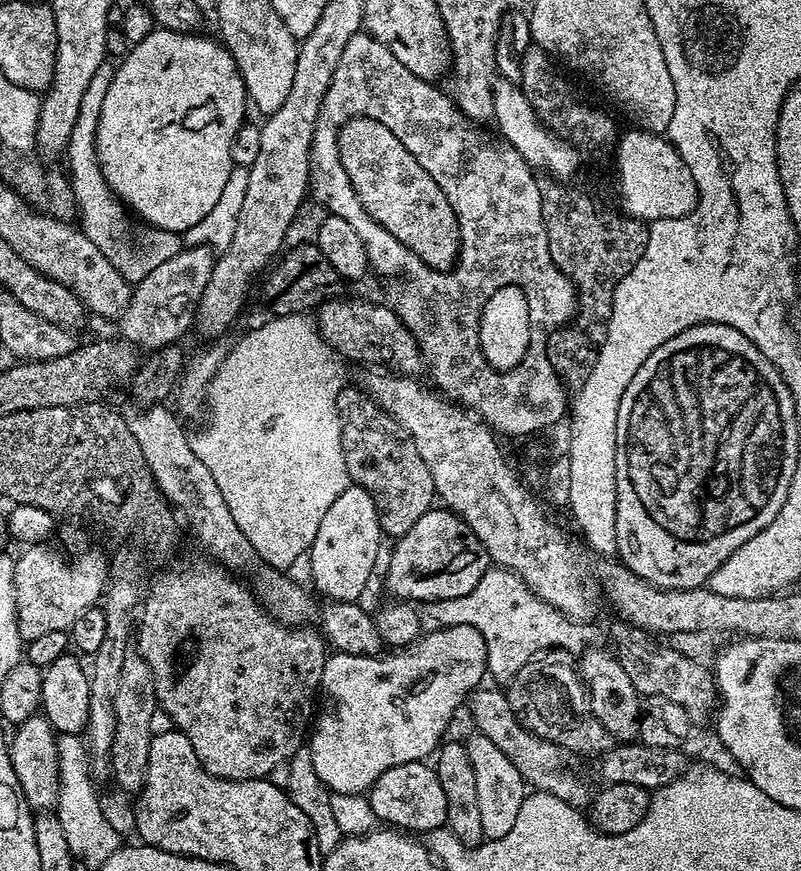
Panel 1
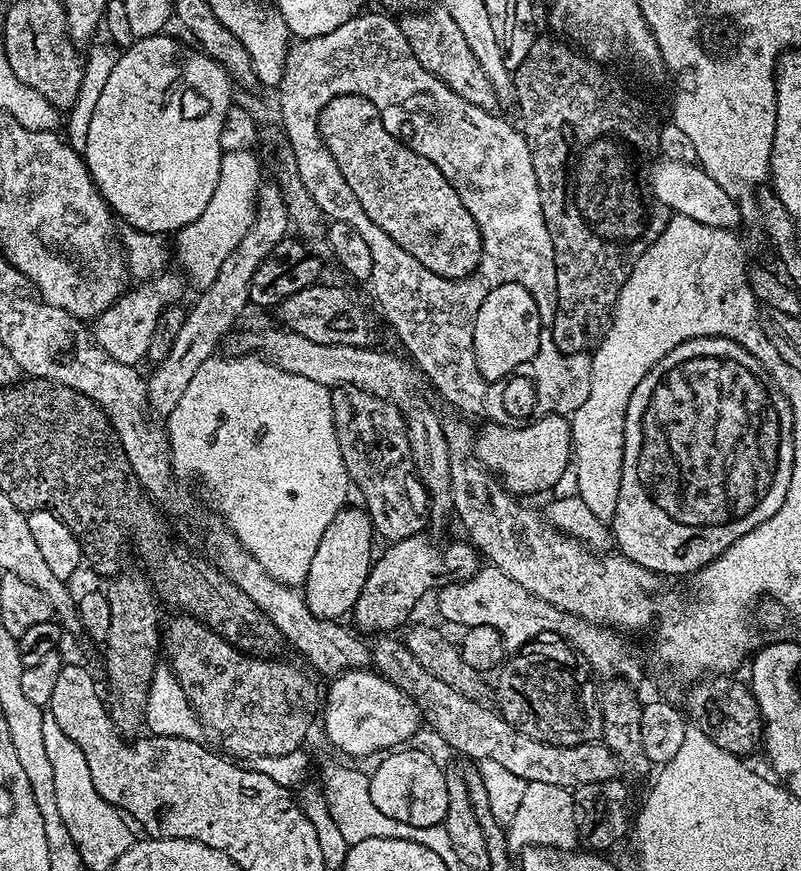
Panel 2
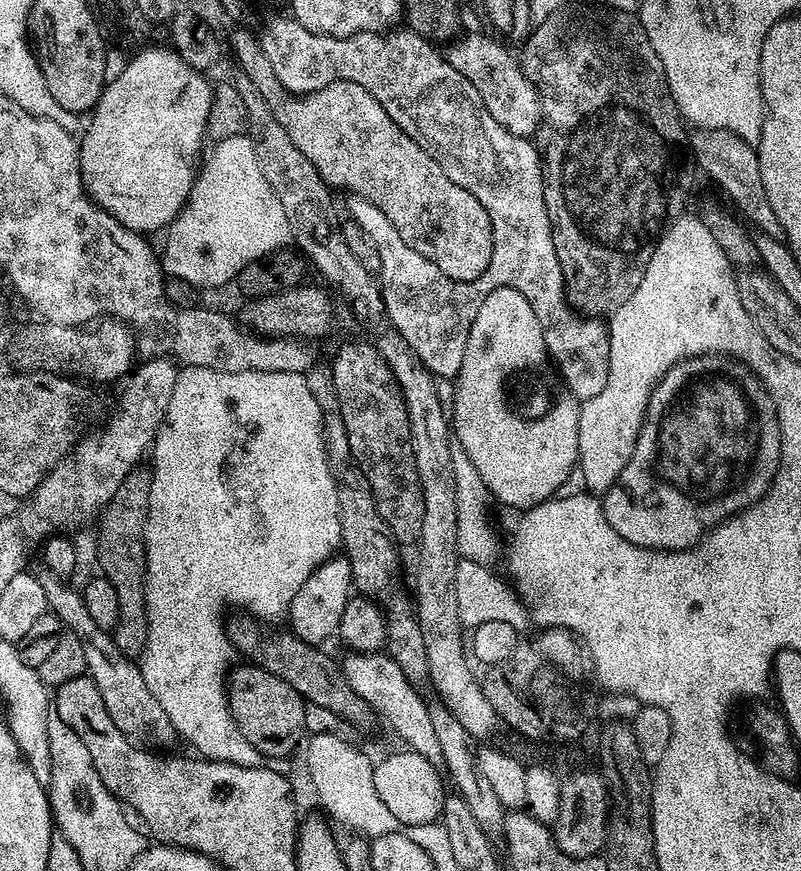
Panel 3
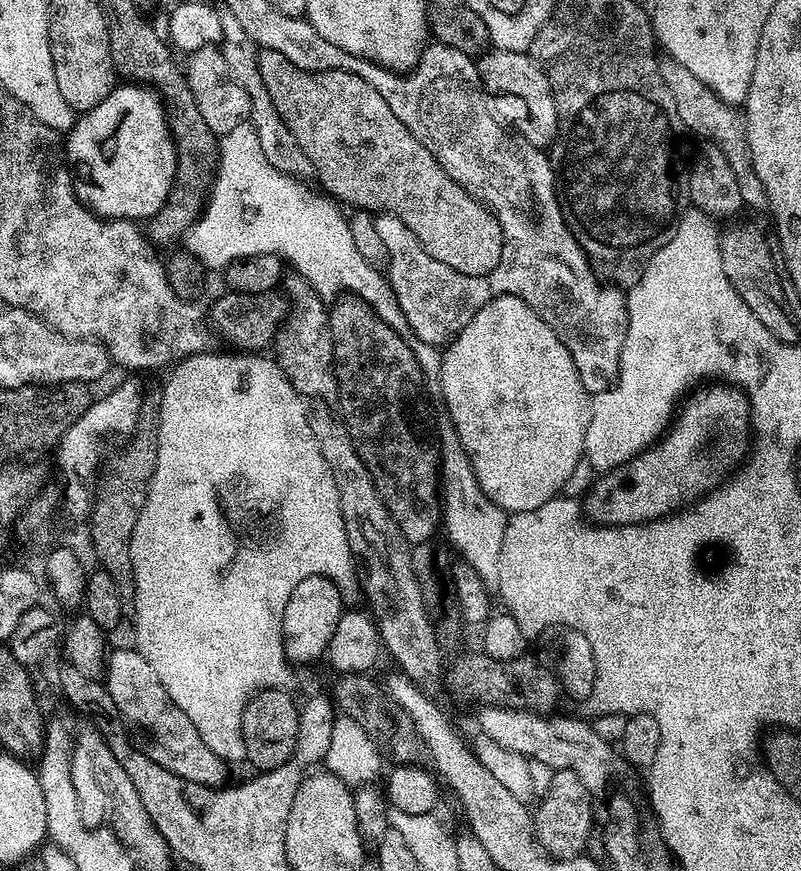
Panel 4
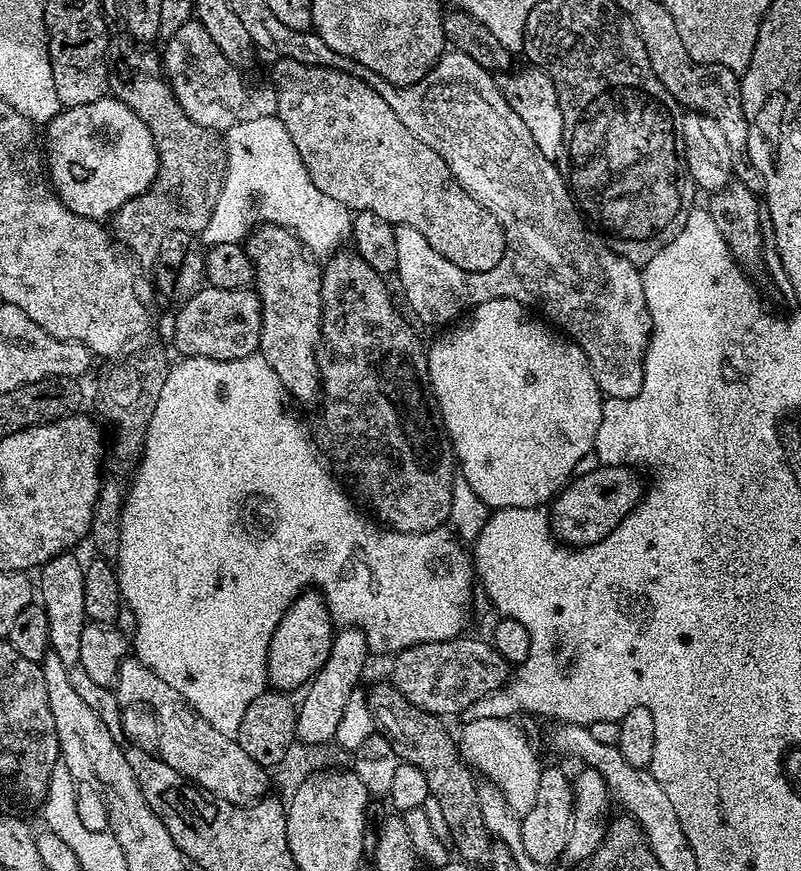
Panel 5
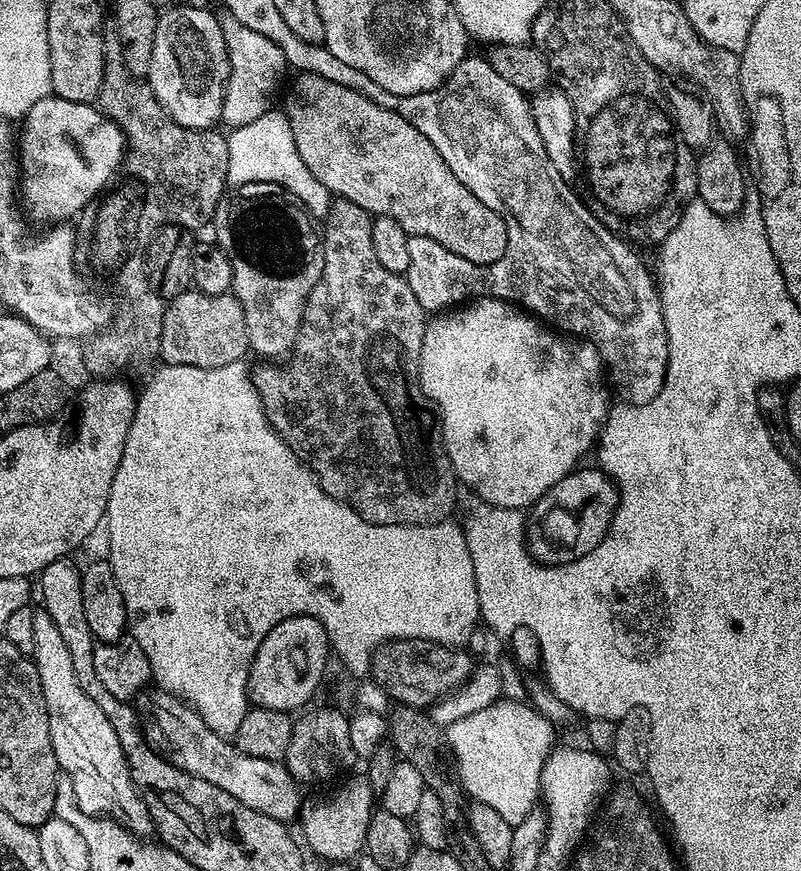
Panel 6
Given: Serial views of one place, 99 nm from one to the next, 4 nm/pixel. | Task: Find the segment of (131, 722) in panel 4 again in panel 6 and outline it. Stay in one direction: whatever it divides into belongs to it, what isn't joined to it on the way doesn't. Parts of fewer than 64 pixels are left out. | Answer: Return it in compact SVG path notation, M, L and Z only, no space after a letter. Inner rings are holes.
M145 691L139 697L140 712L145 716L144 732L149 742L157 748L157 753L163 754L185 773L201 776L203 780L226 790L252 810L275 820L292 822L297 819L302 788L283 763L247 756L231 739L210 730L207 722L188 701L181 700L172 692L152 691Z

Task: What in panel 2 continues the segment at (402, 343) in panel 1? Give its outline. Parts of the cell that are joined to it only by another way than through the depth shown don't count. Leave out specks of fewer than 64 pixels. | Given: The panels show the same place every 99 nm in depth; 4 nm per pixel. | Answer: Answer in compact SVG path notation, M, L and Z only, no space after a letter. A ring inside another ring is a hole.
M317 282L306 290L298 290L298 294L290 294L275 309L276 316L287 331L302 334L302 338L310 338L310 342L323 344L359 344L369 343L368 335L372 332L372 324L368 321L368 312L344 288L324 285Z

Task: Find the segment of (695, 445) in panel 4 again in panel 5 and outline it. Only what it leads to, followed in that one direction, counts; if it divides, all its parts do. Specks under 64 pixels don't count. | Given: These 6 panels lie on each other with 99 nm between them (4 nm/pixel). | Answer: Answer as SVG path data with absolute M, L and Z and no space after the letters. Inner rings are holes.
M596 466L593 472L583 472L561 488L550 504L552 534L557 541L569 546L596 544L606 538L624 523L646 492L645 485L640 485L631 467Z

